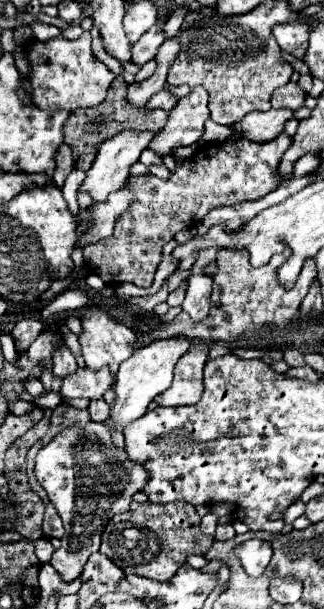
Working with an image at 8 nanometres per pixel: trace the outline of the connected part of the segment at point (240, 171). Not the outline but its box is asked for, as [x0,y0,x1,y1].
[84,132,292,288]

